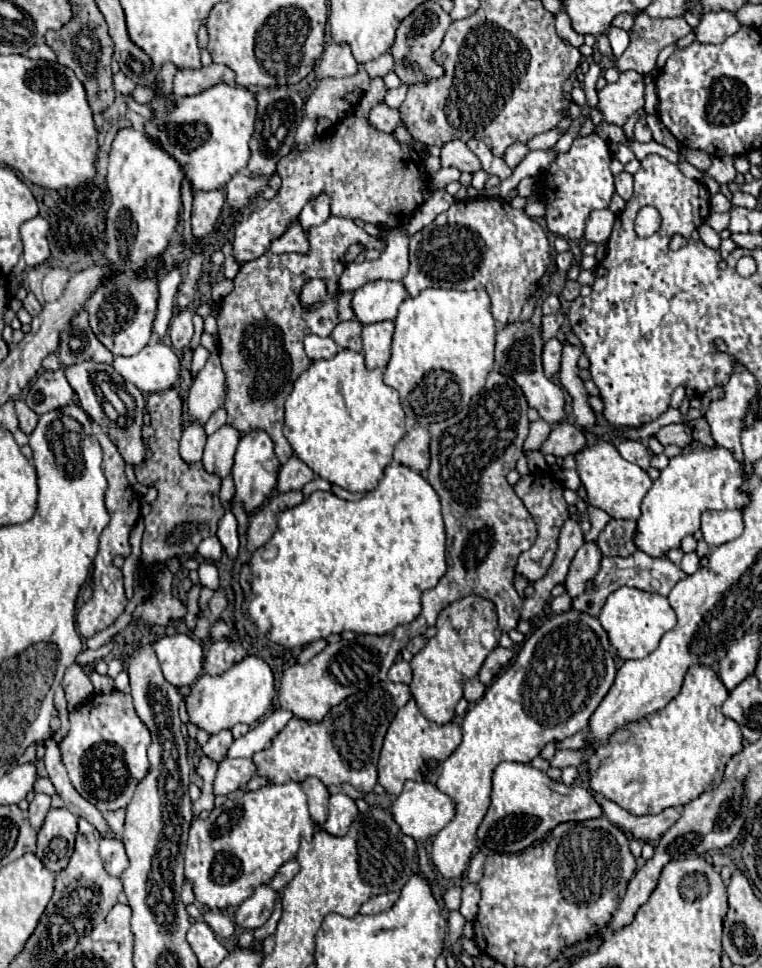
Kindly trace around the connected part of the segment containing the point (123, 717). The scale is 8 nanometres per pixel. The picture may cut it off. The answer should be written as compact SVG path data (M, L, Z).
M113 690L111 694L95 694L87 704L83 704L83 708L77 708L69 714L69 732L67 732L67 736L61 738L59 750L61 750L63 764L69 772L69 778L73 782L75 790L85 800L95 804L101 812L109 812L109 810L125 808L131 802L139 780L149 770L149 760L147 760L149 744L151 744L149 730L139 720L139 716L131 704L131 694Z

